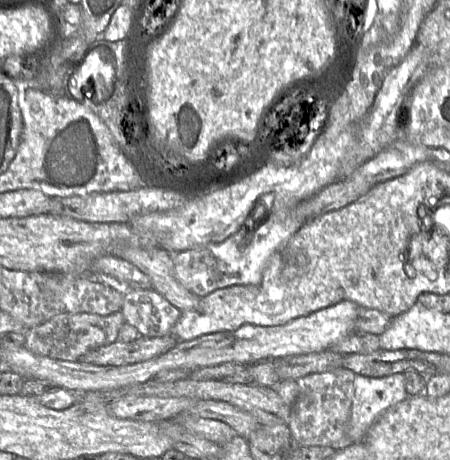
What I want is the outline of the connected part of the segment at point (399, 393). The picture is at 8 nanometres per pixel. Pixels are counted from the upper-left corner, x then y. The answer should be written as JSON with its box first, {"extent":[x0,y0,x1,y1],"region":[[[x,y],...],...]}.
{"extent":[346,373,406,442],"region":[[[404,373],[384,377],[355,375],[354,397],[346,436],[353,442],[362,442],[374,422],[391,406],[405,400],[406,379]]]}

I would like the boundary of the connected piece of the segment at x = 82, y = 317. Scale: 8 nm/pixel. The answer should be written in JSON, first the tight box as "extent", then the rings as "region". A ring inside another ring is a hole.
{"extent":[24,310,125,361],"region":[[[121,310],[109,315],[62,312],[38,326],[25,329],[24,347],[50,358],[78,361],[88,351],[117,341],[119,329],[125,322]]]}

